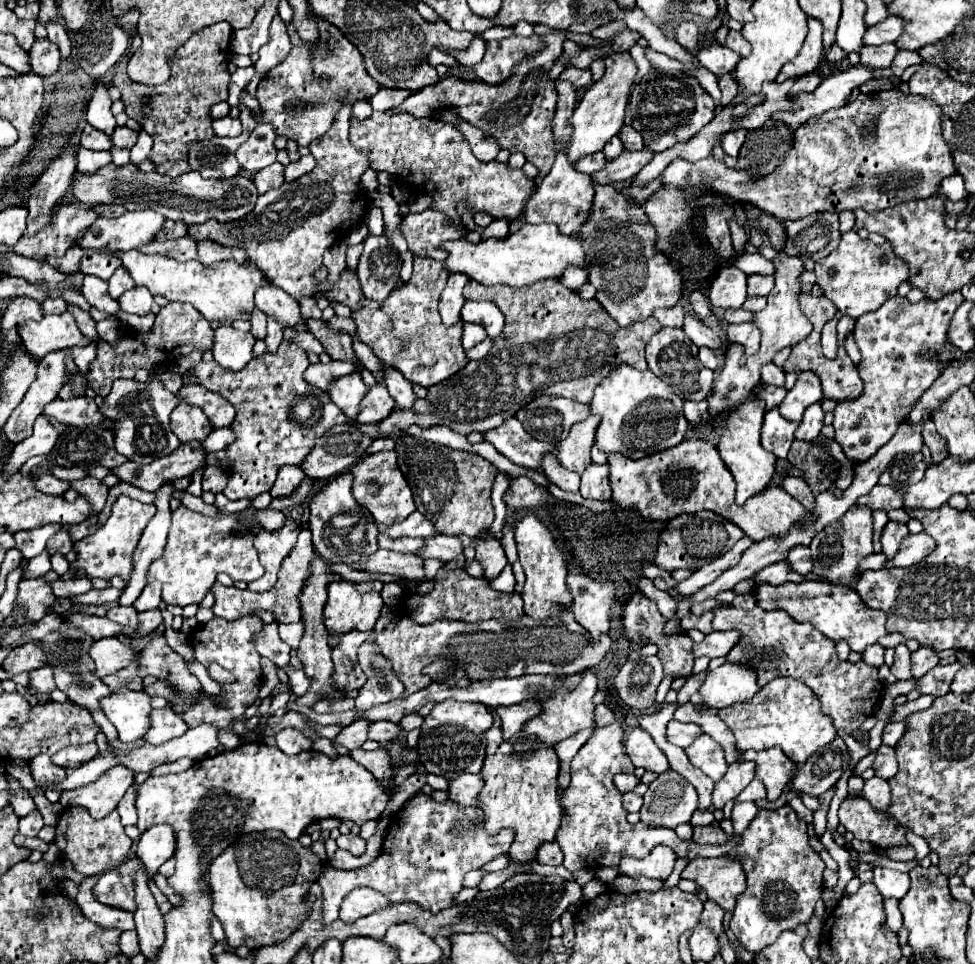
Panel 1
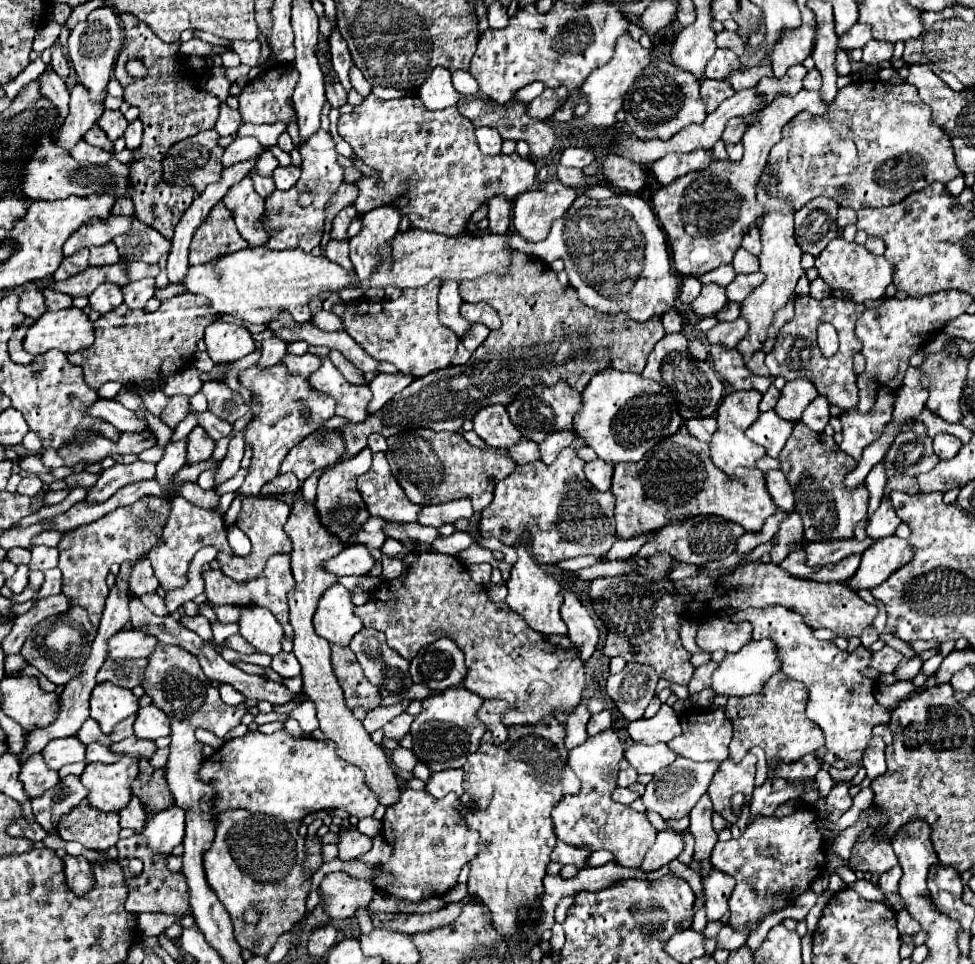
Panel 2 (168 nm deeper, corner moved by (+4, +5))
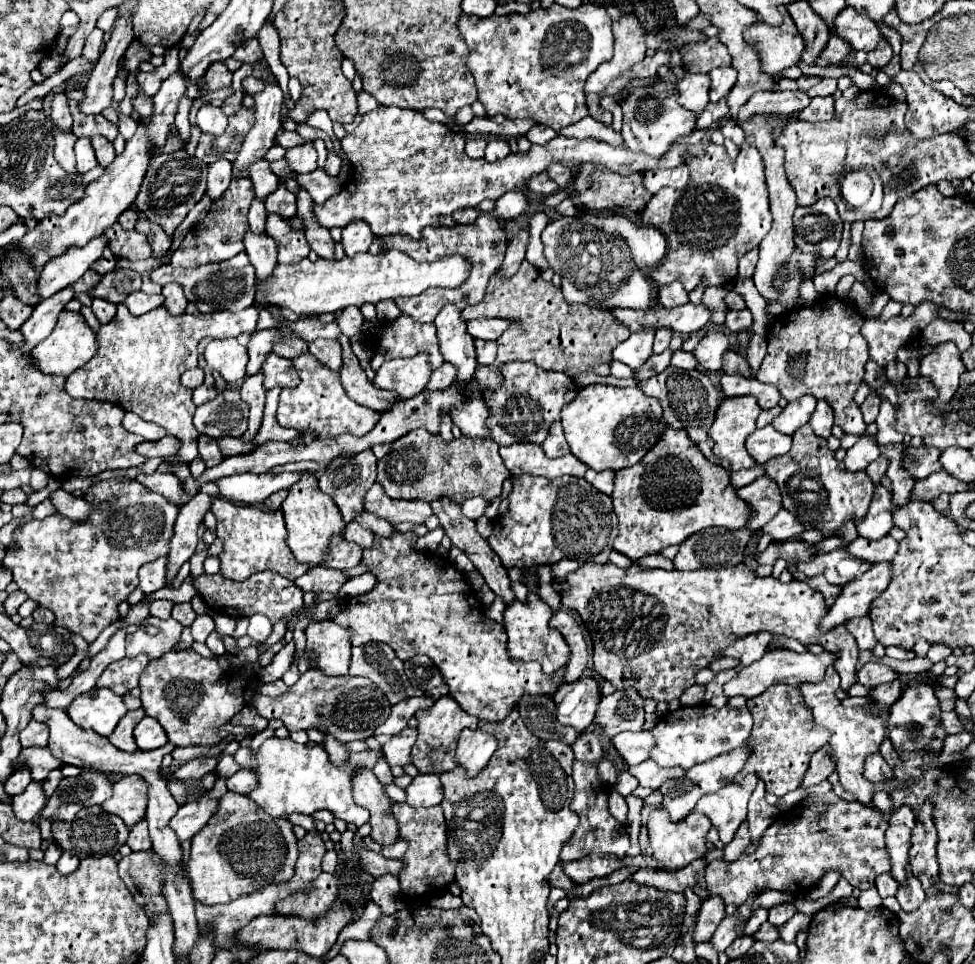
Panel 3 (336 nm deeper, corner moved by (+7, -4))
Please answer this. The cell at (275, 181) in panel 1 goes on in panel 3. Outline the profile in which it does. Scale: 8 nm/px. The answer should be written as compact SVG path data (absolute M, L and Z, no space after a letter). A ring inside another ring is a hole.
M255 199L249 209L249 227L253 233L265 233L265 217L267 217L267 213L265 213L263 201Z

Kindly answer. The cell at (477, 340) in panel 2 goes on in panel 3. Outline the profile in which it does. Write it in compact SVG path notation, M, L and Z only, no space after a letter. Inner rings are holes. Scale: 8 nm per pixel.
M475 339L475 351L477 351L477 361L481 365L491 365L495 361L495 353L497 353L497 345L491 341L481 341Z

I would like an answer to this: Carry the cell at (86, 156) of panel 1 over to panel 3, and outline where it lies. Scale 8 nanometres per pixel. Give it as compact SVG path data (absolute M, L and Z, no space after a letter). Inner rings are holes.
M81 137L75 143L75 155L77 155L77 171L79 173L87 173L89 169L93 169L97 165L95 151L91 147L91 139L89 137Z

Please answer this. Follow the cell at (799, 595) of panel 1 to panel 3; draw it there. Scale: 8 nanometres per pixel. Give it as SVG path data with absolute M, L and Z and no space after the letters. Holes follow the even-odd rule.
M583 563L577 571L567 575L569 589L561 593L561 605L581 615L591 641L593 641L593 663L595 671L607 679L615 689L637 689L641 697L653 701L673 701L695 683L695 673L709 667L711 661L719 659L719 649L727 649L731 641L737 641L749 633L769 631L773 635L785 635L799 643L817 643L825 651L837 653L835 669L841 677L841 689L849 691L857 683L857 643L845 625L831 629L829 633L819 631L819 621L825 617L823 595L811 589L805 581L781 583L775 577L757 577L743 563L729 569L701 569L701 571L665 571L665 569L641 569L633 563L629 569L619 569L613 563Z

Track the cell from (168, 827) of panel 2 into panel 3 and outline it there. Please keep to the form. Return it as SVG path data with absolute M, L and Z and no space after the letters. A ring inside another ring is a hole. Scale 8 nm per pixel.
M219 779L215 783L215 789L209 795L203 795L199 799L191 799L183 807L179 807L177 815L169 823L171 829L177 833L179 841L191 839L197 831L201 831L207 825L207 821L217 813L219 797L223 797L225 791L227 791L225 781Z

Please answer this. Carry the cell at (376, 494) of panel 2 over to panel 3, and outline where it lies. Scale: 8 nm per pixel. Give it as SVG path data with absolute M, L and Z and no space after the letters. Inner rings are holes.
M375 483L365 495L365 511L379 515L381 519L389 521L391 525L411 521L411 523L425 523L429 515L433 515L431 505L427 501L405 501L405 499L391 499L381 491L381 485Z

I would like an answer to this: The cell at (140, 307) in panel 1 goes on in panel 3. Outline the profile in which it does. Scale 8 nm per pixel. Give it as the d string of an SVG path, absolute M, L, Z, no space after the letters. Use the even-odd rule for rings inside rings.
M139 291L139 293L131 293L131 295L125 299L125 305L129 307L129 311L131 311L133 315L139 317L139 315L145 315L145 313L161 307L163 301L165 301L163 295L147 295L147 293Z

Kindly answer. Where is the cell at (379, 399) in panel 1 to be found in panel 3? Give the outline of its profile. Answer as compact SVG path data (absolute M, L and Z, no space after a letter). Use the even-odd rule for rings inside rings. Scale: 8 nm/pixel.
M425 355L411 359L391 359L381 365L373 383L381 389L399 393L403 399L409 399L425 389L431 373L433 369L429 369L429 359L425 359Z

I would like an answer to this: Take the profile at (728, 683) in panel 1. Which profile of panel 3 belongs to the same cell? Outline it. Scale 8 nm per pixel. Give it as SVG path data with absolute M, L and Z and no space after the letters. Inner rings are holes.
M767 651L759 661L755 661L749 667L743 667L735 679L731 679L725 685L725 695L735 697L735 695L745 695L745 697L757 697L761 691L771 687L773 683L785 683L799 687L803 683L817 683L823 679L825 669L833 665L837 659L835 653L823 651L821 655L813 655L811 651L805 653L795 653L795 651Z

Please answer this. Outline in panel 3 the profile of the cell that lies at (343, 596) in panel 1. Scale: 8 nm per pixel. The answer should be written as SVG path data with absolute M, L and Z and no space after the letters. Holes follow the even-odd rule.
M333 621L311 623L305 629L307 647L305 653L313 653L315 667L325 675L345 675L351 663L349 631Z

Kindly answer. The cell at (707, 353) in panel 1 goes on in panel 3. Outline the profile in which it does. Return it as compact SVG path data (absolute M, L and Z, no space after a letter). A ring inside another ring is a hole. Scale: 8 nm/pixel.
M679 349L679 351L675 351L673 353L673 357L671 357L671 363L669 365L673 365L673 367L679 367L679 369L695 369L697 367L697 359L691 355L691 353L687 353L687 351L683 351L683 349Z

